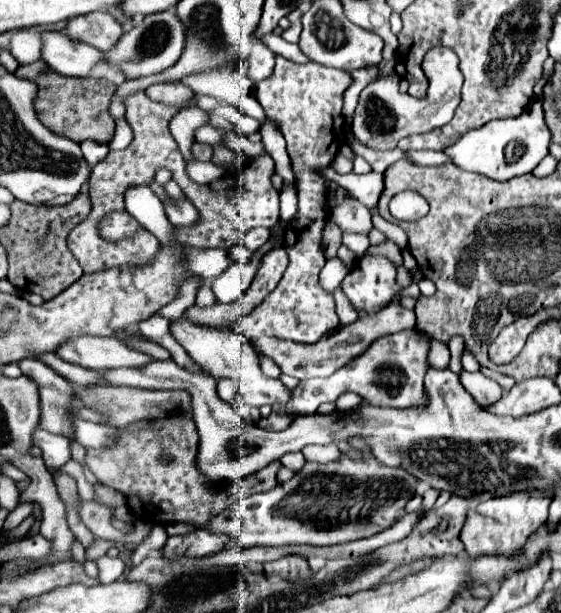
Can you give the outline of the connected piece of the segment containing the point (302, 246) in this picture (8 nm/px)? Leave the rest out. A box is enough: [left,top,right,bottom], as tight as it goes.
[236,57,352,343]

